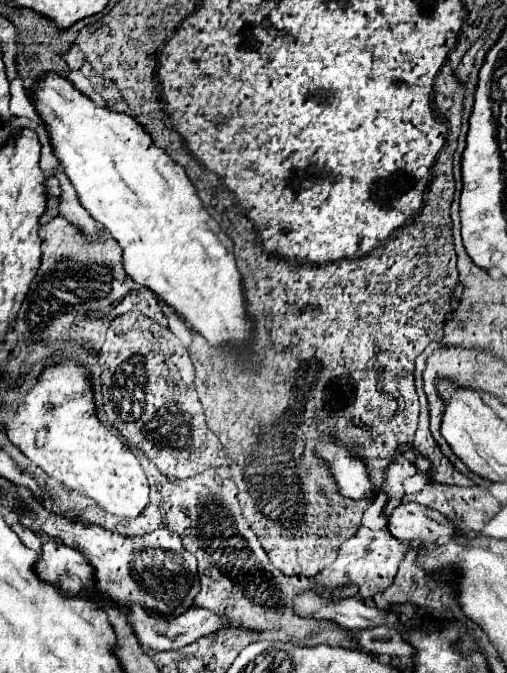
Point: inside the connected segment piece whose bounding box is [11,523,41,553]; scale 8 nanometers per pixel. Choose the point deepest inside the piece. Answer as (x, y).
(32, 541)

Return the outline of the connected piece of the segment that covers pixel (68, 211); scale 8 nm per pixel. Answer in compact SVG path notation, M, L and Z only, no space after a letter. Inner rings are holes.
M57 175L59 183L61 183L61 189L63 189L63 195L61 195L61 205L59 205L59 213L73 225L77 225L83 233L97 233L97 223L93 221L93 217L81 207L79 199L77 199L77 193L71 185L71 181L67 179L67 175Z

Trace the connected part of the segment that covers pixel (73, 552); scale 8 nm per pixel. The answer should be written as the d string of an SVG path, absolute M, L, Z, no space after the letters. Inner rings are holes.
M47 541L43 545L43 553L35 565L37 577L43 581L59 587L63 593L69 595L83 595L95 591L95 577L85 557L77 553L77 549L67 545L53 545Z

